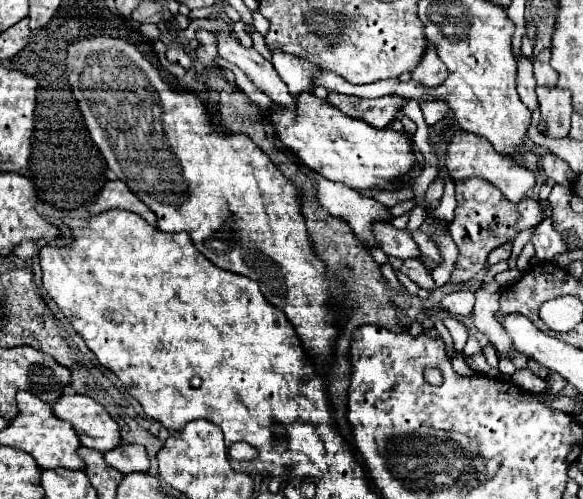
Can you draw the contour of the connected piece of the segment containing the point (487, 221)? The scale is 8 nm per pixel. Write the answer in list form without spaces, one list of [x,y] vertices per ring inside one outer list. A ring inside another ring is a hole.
[[[479,177],[457,181],[455,189],[457,189],[457,209],[455,209],[455,219],[449,225],[449,233],[459,247],[459,259],[451,275],[451,281],[461,283],[471,279],[487,265],[489,251],[493,251],[503,243],[513,241],[517,233],[535,227],[543,219],[541,217],[543,207],[537,199],[531,199],[531,197],[525,197],[521,205],[509,205],[509,201],[505,201],[505,197],[501,197],[501,193],[493,189],[493,185],[489,185],[487,181],[481,181]]]

